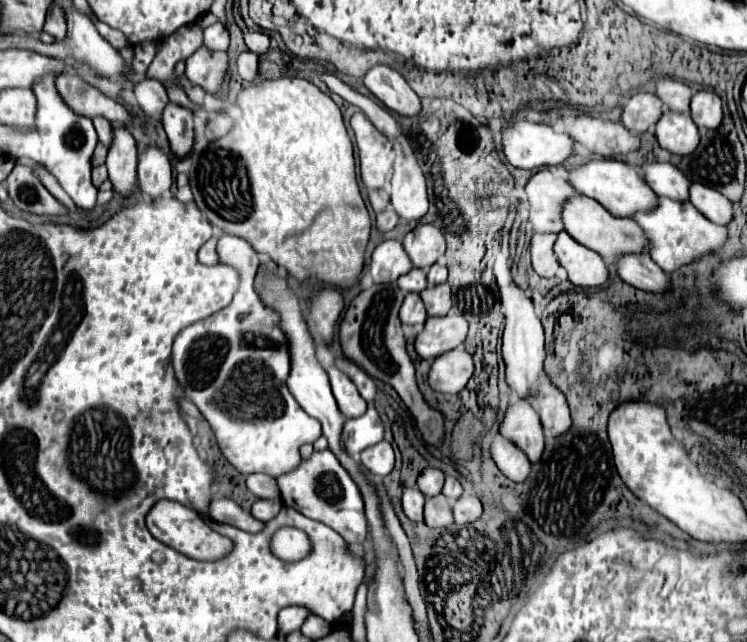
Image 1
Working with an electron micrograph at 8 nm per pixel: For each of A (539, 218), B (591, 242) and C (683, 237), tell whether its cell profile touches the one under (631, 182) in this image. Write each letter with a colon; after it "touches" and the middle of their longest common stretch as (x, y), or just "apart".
A: touches (572, 187)
B: touches (603, 205)
C: touches (646, 210)

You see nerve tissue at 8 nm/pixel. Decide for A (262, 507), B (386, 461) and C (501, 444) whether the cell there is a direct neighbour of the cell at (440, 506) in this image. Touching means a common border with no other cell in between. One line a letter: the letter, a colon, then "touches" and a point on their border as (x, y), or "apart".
A: apart
B: apart
C: apart

